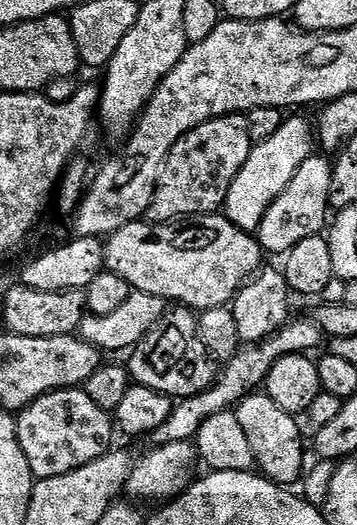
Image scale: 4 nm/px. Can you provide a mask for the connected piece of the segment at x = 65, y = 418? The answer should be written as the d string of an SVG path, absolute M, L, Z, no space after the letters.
M83 387L47 392L33 404L19 409L16 416L18 442L36 480L58 478L62 474L70 474L70 470L78 470L78 466L86 466L102 458L102 454L113 447L112 432L113 417L93 402Z

